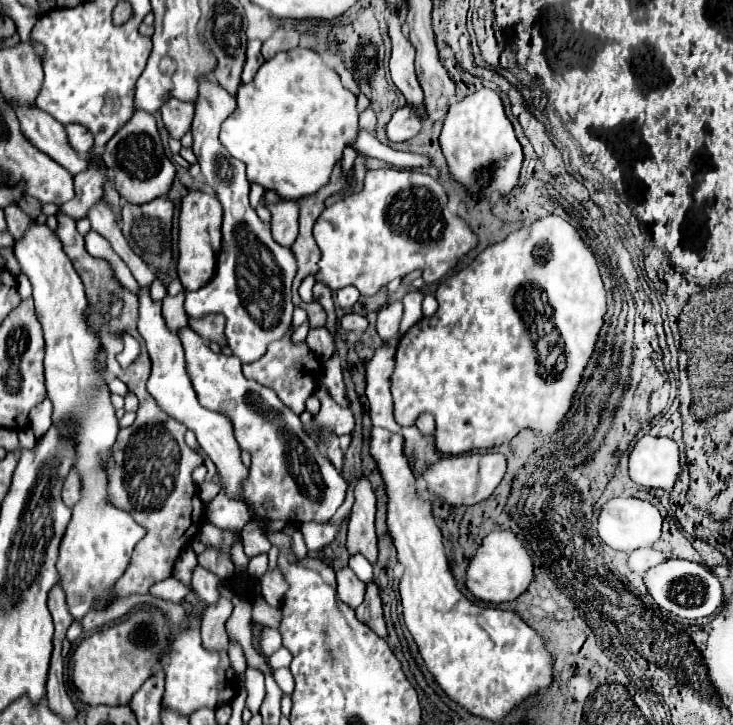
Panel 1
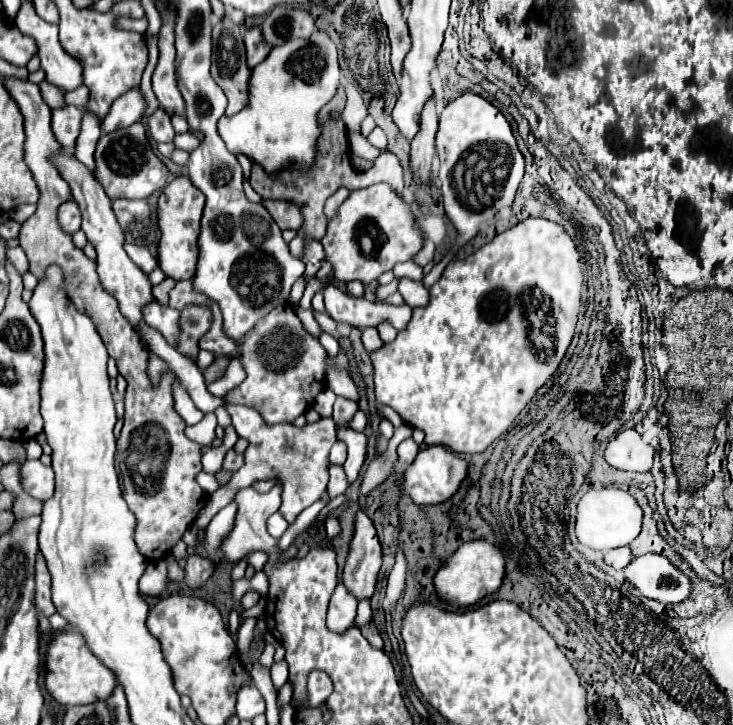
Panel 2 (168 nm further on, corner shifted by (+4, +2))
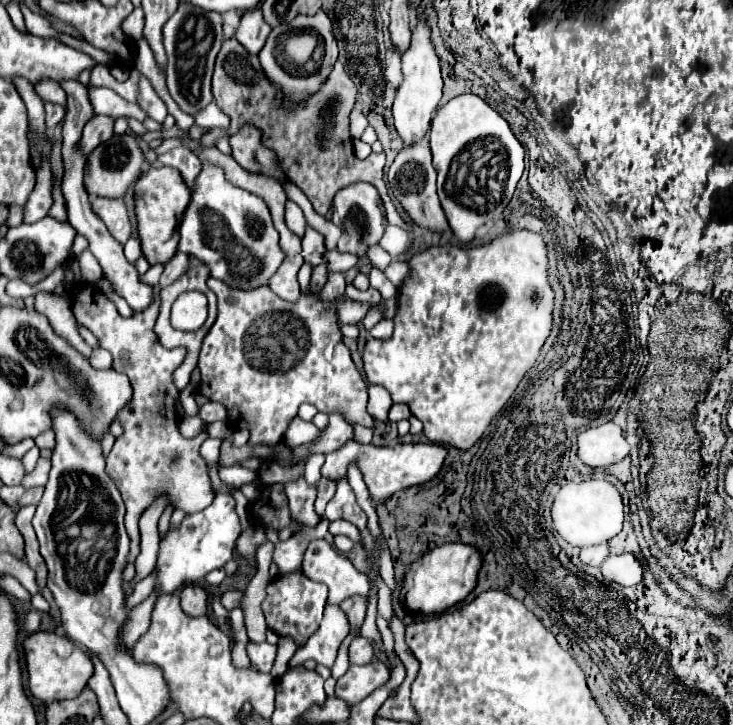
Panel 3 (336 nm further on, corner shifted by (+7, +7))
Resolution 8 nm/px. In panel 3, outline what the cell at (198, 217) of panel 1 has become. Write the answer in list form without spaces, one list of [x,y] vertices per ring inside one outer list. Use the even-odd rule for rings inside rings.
[[[151,167],[143,173],[135,187],[135,211],[139,223],[139,241],[145,259],[151,265],[165,265],[173,259],[179,245],[179,225],[185,209],[191,203],[191,191],[183,181],[181,173],[173,167]]]

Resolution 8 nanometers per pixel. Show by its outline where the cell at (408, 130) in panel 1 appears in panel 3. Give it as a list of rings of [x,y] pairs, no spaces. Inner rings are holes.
[[[419,15],[415,21],[413,33],[411,33],[411,45],[401,55],[401,61],[403,61],[403,83],[399,85],[397,95],[395,95],[393,117],[395,117],[395,129],[405,141],[405,145],[413,145],[425,137],[429,123],[431,123],[431,113],[439,105],[441,87],[443,87],[441,71],[439,71],[439,57],[431,41],[431,27],[423,15]]]

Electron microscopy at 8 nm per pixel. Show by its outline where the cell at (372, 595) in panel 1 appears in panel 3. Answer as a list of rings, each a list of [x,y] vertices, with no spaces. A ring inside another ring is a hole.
[[[357,635],[349,645],[349,661],[351,663],[369,663],[373,657],[373,641]]]

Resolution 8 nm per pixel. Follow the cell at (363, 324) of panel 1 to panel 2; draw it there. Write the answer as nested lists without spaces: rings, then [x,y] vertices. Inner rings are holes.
[[[328,284],[322,294],[326,312],[336,322],[346,322],[360,330],[366,326],[378,326],[380,322],[390,322],[401,331],[406,328],[412,316],[412,308],[406,304],[392,306],[388,302],[368,302],[364,298],[354,298],[342,292],[336,284]]]

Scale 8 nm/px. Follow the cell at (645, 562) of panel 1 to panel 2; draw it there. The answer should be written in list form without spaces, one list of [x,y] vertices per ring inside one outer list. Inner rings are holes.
[[[616,548],[616,550],[610,550],[608,554],[606,554],[606,564],[610,564],[612,568],[616,568],[616,570],[622,570],[622,566],[626,566],[628,562],[630,562],[630,558],[632,558],[632,554],[630,554],[630,548]]]

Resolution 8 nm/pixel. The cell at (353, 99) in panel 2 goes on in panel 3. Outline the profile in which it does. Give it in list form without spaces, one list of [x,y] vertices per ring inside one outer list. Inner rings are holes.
[[[355,107],[355,109],[351,111],[349,119],[351,119],[351,137],[353,137],[353,139],[359,139],[361,133],[365,131],[365,127],[367,127],[367,119],[365,119],[363,111]]]

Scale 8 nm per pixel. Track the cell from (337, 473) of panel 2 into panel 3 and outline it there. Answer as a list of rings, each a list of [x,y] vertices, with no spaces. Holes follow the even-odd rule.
[[[321,479],[319,483],[317,483],[317,501],[315,501],[315,511],[319,513],[319,515],[323,515],[323,511],[325,511],[325,505],[331,501],[331,497],[335,495],[335,483],[333,483],[333,479]]]

